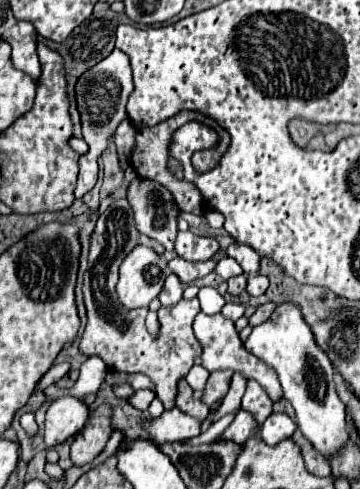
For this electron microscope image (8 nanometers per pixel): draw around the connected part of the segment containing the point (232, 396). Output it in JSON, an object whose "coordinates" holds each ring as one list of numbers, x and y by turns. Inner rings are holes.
{"coordinates":[[235,373,231,379,230,390,224,396,226,402,222,402,222,406,218,408,218,412,212,418,216,420,216,418,220,418,220,416,224,416,224,414,228,414,232,410,238,410,240,408,240,400,244,396,244,388,246,388,246,378,242,378,239,373]]}

